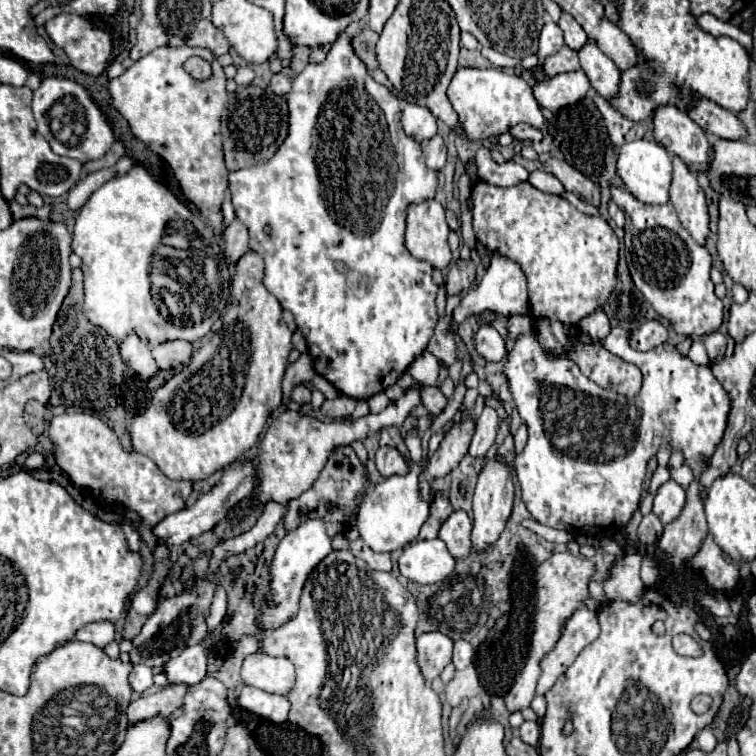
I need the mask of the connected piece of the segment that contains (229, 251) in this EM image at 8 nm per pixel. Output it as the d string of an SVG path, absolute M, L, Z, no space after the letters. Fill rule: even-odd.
M234 220L224 232L224 252L236 264L248 250L248 230L240 220Z

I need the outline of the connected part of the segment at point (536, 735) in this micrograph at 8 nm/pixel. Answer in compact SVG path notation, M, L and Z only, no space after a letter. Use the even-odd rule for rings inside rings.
M524 720L524 724L520 726L520 738L530 744L530 746L536 746L538 740L540 740L540 726L538 722L528 722Z

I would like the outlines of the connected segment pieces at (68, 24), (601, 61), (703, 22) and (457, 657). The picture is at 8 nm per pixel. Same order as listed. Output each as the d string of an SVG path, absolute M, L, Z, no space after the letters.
M60 14L54 20L46 22L46 30L48 30L52 42L68 54L74 68L78 68L86 74L92 74L92 76L98 76L106 70L106 66L112 58L112 36L110 36L110 32L106 32L98 26L92 26L92 22L88 18L78 16L78 14Z
M588 42L578 52L578 56L580 66L588 74L592 88L604 100L614 100L620 90L620 70L616 70L616 64L594 42Z
M702 14L702 16L696 18L696 22L698 22L698 26L700 26L704 32L708 32L708 34L712 34L712 36L728 36L728 38L738 40L738 42L748 50L748 54L752 56L752 52L754 52L754 40L752 40L752 36L750 36L748 32L744 32L742 28L738 28L738 26L734 26L734 24L730 24L730 22L722 22L722 20L718 20L716 16L712 16L712 14Z
M458 640L454 644L454 658L452 658L452 662L454 662L456 670L464 670L472 662L472 656L474 656L474 650L472 650L470 642Z

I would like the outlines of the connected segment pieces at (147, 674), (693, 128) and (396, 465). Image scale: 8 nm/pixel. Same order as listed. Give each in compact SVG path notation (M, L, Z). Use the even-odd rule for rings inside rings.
M134 664L134 670L130 672L130 686L134 692L142 694L146 688L152 686L152 668L144 664Z
M660 104L652 116L652 130L658 144L690 164L692 172L702 172L708 166L710 140L706 132L672 104Z
M382 446L376 452L376 468L382 476L394 476L394 474L406 474L408 464L402 458L402 454L394 446Z

